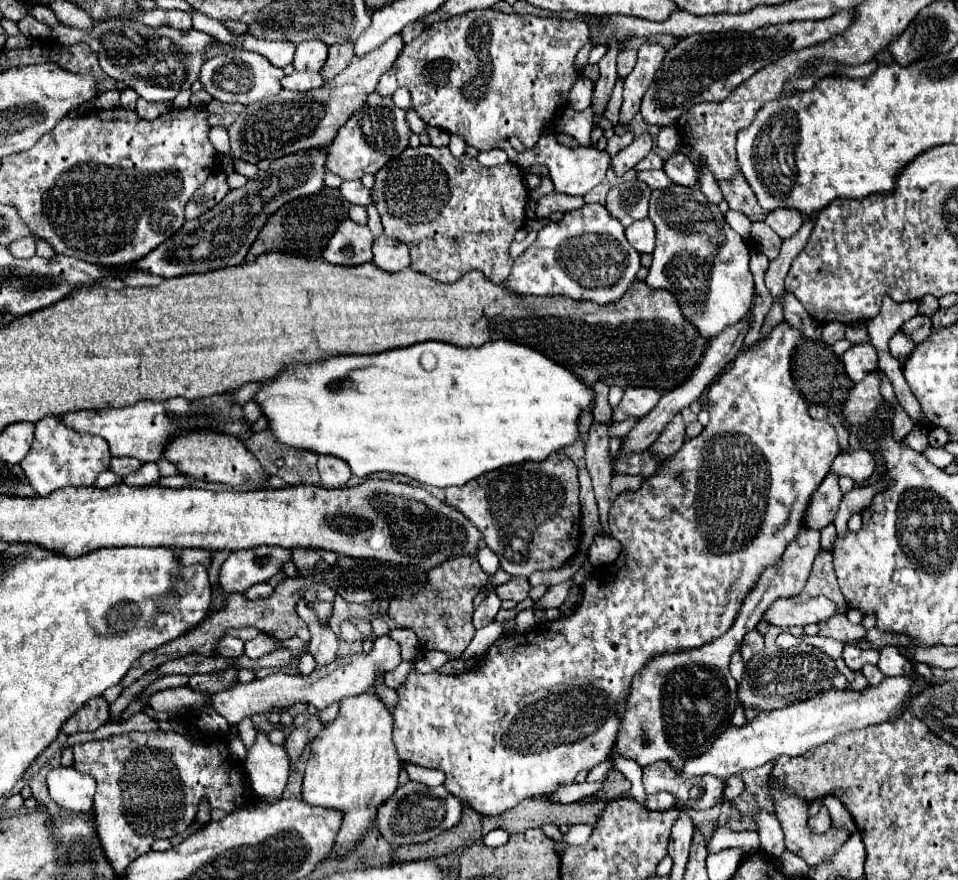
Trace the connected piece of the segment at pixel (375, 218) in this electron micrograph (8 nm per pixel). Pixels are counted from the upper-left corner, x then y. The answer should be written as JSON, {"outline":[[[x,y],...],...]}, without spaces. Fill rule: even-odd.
{"outline":[[[367,206],[367,212],[369,212],[369,222],[367,222],[367,226],[371,228],[373,236],[381,236],[381,234],[383,234],[383,226],[381,226],[381,218],[379,218],[377,210],[375,210],[373,206]]]}

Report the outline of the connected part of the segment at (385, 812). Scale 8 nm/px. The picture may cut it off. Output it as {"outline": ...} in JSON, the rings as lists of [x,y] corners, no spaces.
{"outline":[[[407,782],[405,786],[397,788],[391,798],[387,798],[383,808],[377,810],[373,828],[379,830],[379,834],[389,844],[395,844],[395,846],[427,842],[437,834],[457,826],[461,820],[461,812],[463,812],[463,802],[455,798],[451,792],[447,792],[445,786],[429,788],[419,782]]]}

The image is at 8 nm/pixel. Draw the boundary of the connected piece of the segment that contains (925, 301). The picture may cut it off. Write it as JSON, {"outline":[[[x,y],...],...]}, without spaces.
{"outline":[[[925,296],[925,298],[921,298],[921,304],[919,304],[919,314],[923,314],[923,316],[933,316],[937,308],[939,308],[937,298],[935,298],[935,296]]]}

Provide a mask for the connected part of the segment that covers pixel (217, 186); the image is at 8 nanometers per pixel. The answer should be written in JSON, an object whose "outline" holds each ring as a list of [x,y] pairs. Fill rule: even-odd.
{"outline":[[[215,172],[211,174],[211,178],[207,178],[207,182],[191,196],[191,200],[185,206],[185,218],[193,220],[201,214],[205,214],[207,210],[211,210],[215,204],[219,204],[225,196],[229,194],[229,186],[227,186],[227,176],[223,172]]]}

